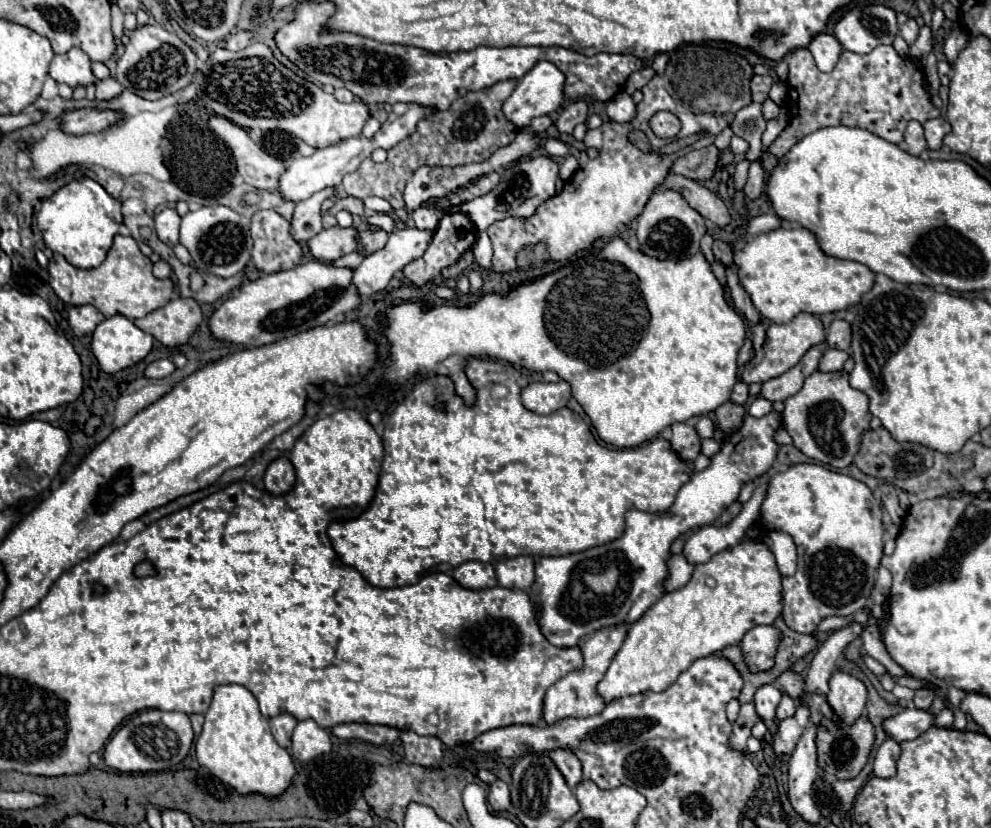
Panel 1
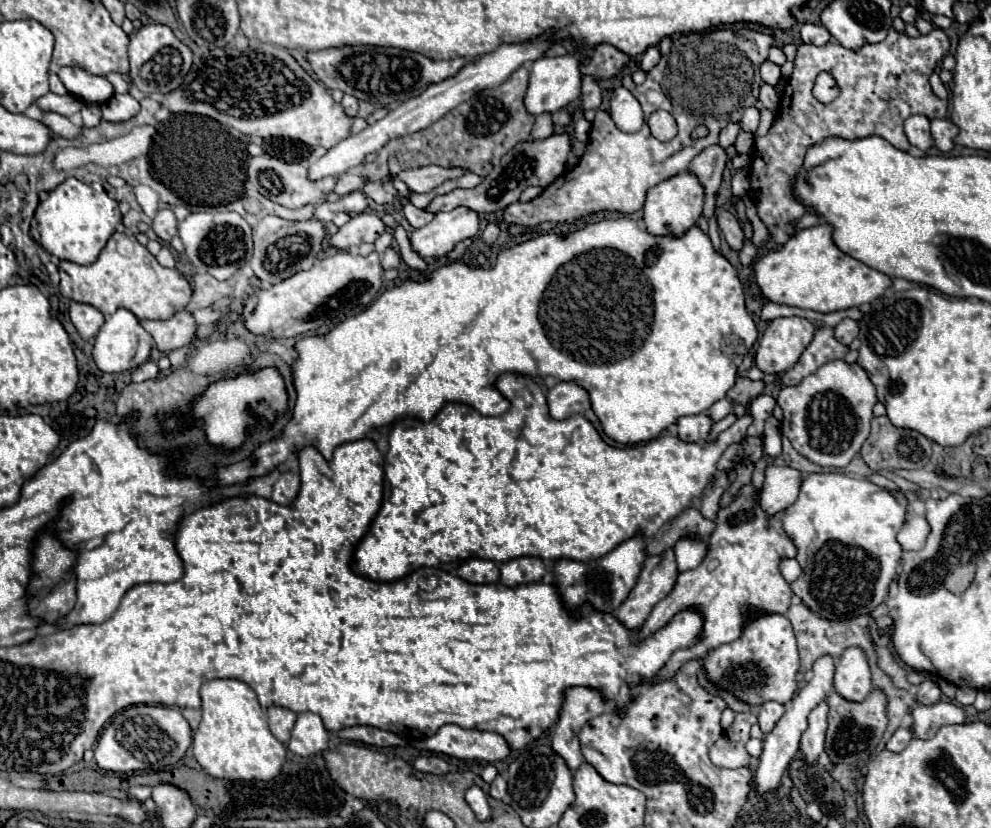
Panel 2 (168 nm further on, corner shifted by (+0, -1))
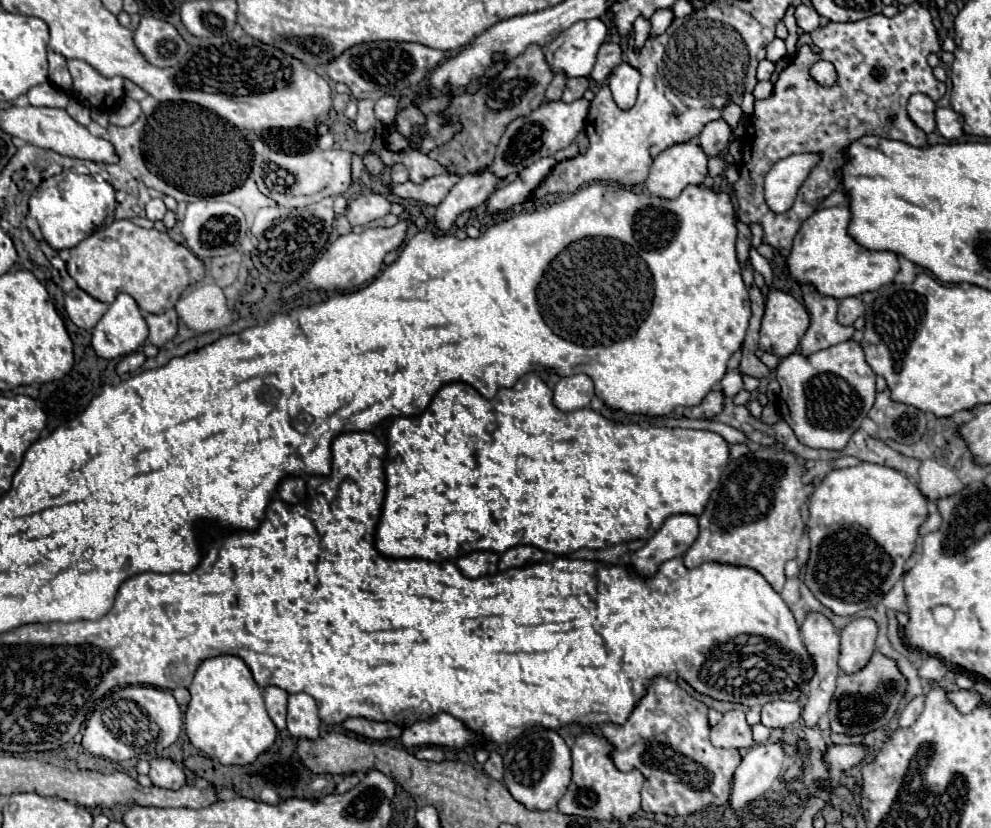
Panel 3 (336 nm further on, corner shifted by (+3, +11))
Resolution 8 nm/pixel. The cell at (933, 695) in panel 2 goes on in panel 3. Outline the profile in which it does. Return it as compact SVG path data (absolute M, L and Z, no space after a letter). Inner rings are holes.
M930 655L930 657L926 657L924 663L920 665L920 671L918 671L918 673L920 673L922 679L930 679L930 681L938 683L938 681L944 677L946 671L948 671L948 667L944 665L944 661Z

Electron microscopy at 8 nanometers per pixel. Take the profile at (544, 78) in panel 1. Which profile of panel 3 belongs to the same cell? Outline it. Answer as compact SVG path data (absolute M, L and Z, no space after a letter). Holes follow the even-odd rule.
M602 19L578 21L544 47L546 61L556 73L566 71L568 77L588 77L606 35L608 27Z

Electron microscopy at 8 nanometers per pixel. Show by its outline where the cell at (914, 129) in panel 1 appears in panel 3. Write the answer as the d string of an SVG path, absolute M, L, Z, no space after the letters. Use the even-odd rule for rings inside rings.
M916 93L908 99L908 117L926 133L932 133L936 129L936 121L934 121L934 111L936 111L936 103L924 95L924 93Z

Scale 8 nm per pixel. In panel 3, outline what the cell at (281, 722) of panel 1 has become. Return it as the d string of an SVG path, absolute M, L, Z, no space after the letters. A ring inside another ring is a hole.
M264 687L264 701L266 701L266 711L270 715L270 719L274 721L278 731L286 729L286 703L288 703L288 693L280 687Z

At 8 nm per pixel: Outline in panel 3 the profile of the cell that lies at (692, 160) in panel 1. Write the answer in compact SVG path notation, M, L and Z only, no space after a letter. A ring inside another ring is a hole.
M716 119L704 127L704 131L698 137L698 143L704 149L704 153L712 157L712 155L720 155L726 151L730 135L732 135L730 125L724 119Z

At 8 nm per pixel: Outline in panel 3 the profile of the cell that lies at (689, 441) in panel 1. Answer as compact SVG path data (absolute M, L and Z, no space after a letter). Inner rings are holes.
M720 389L710 391L704 401L696 407L686 407L682 413L690 419L710 419L714 415L718 415L724 409L724 393Z

